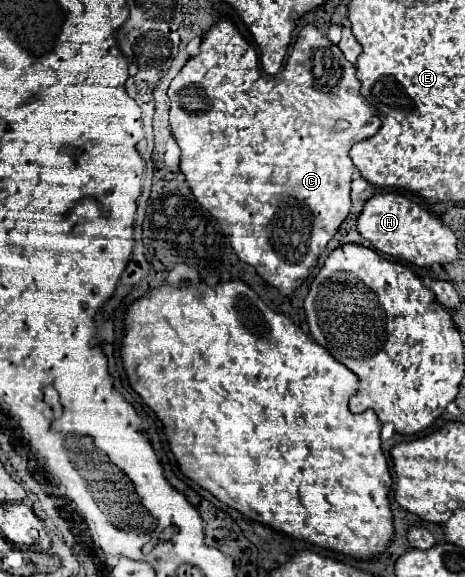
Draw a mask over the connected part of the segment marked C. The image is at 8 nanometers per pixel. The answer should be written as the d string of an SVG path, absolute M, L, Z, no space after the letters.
M224 16L214 26L210 26L206 30L206 34L202 36L200 52L196 56L192 56L184 64L184 68L178 72L178 76L172 80L172 84L168 88L168 98L170 98L172 134L176 136L178 146L182 150L180 170L184 172L186 184L190 186L196 202L220 222L222 232L230 238L230 244L236 250L240 260L254 266L256 272L270 286L278 288L282 294L292 294L302 284L302 280L308 278L310 272L316 268L318 258L324 252L326 244L330 242L330 238L336 234L336 230L340 228L340 224L344 222L344 218L350 212L350 184L352 184L354 164L352 164L348 152L350 152L352 144L376 134L376 130L380 128L380 118L378 118L376 108L366 98L362 98L362 94L360 94L360 82L356 78L356 66L348 64L342 50L336 44L332 44L314 24L306 24L300 30L300 34L298 34L298 38L296 38L296 42L288 54L284 70L280 70L276 76L268 76L258 66L258 54L256 54L254 46L240 34L240 30L232 22L232 18Z

